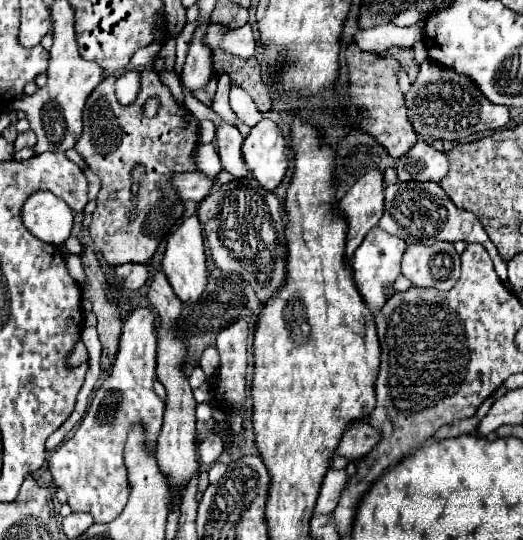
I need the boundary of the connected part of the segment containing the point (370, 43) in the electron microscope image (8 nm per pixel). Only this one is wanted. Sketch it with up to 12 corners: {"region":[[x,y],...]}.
{"region":[[391,23],[357,31],[357,47],[383,53],[423,41],[423,23]]}

